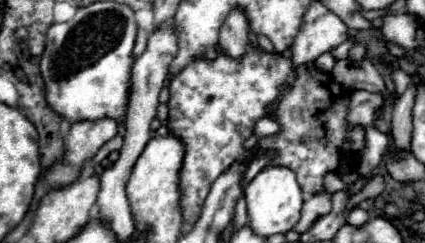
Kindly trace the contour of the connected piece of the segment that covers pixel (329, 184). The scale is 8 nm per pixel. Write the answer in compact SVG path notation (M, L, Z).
M328 172L328 174L326 174L326 180L324 180L324 188L326 188L328 192L338 192L338 190L348 190L350 186L346 186L346 184L336 176L336 172Z

